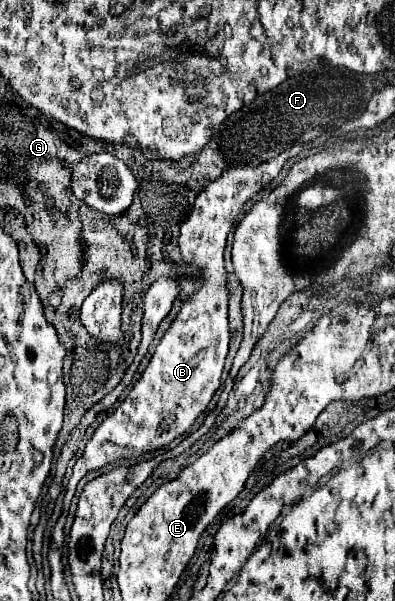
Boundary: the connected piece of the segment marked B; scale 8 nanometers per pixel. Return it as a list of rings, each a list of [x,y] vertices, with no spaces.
[[[284,153],[282,155],[282,163],[280,165],[262,165],[256,169],[238,169],[234,173],[222,173],[214,183],[210,183],[194,201],[194,207],[190,211],[190,215],[186,217],[186,221],[180,227],[180,237],[178,237],[178,247],[180,247],[180,255],[182,261],[186,261],[188,265],[196,267],[200,271],[202,277],[202,287],[198,291],[194,291],[184,303],[182,309],[178,313],[178,317],[172,321],[170,329],[164,333],[164,337],[160,339],[160,343],[156,345],[150,363],[146,365],[144,373],[140,375],[138,383],[132,387],[132,391],[126,395],[126,399],[114,409],[112,415],[108,415],[100,427],[92,433],[90,441],[86,443],[86,449],[82,453],[82,457],[76,461],[72,477],[68,481],[68,489],[64,495],[64,509],[62,513],[68,513],[68,505],[72,501],[72,495],[76,491],[78,481],[94,469],[104,467],[106,463],[114,463],[118,459],[134,459],[140,457],[148,451],[154,451],[158,447],[164,447],[168,443],[172,443],[176,437],[184,435],[196,421],[196,417],[208,407],[212,395],[216,393],[216,389],[220,387],[220,375],[222,375],[222,367],[228,355],[228,341],[230,341],[230,329],[228,329],[228,275],[224,269],[224,247],[226,247],[226,237],[234,225],[234,221],[238,219],[238,213],[242,211],[244,203],[248,199],[252,199],[256,193],[262,191],[264,185],[264,171],[266,171],[266,185],[280,173],[282,165],[294,157],[296,153]]]

